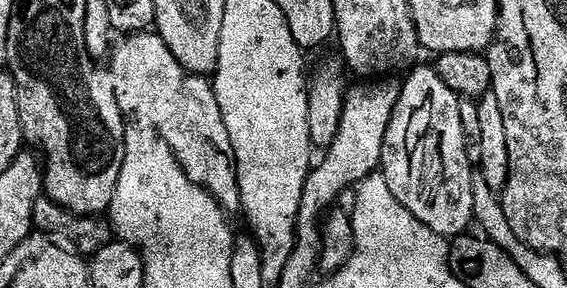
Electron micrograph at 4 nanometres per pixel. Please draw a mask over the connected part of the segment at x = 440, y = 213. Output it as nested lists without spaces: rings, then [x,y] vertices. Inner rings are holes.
[[[435,67],[415,68],[400,85],[400,97],[381,144],[378,168],[386,178],[386,186],[390,186],[390,194],[418,222],[442,237],[455,238],[467,233],[468,223],[474,220],[474,164],[468,161],[460,100],[442,82]]]

